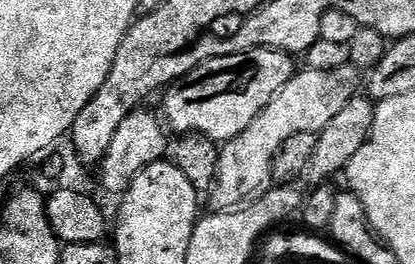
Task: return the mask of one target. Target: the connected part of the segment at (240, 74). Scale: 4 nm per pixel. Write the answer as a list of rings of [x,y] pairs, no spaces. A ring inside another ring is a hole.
[[[245,49],[241,53],[232,53],[226,57],[209,57],[164,90],[164,120],[168,128],[172,132],[174,129],[174,134],[177,135],[202,133],[218,143],[229,141],[245,131],[260,115],[263,107],[267,107],[267,103],[271,103],[273,96],[293,78],[295,72],[293,61],[294,58],[290,54],[282,53],[279,49]]]

